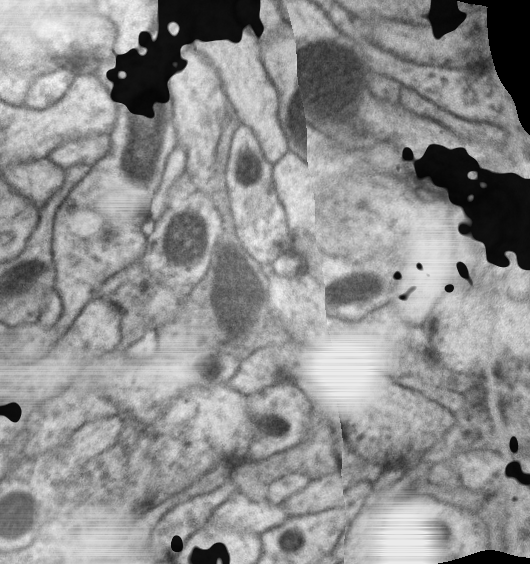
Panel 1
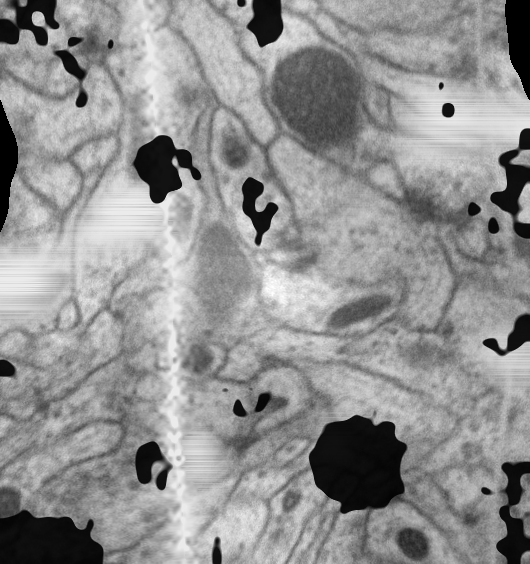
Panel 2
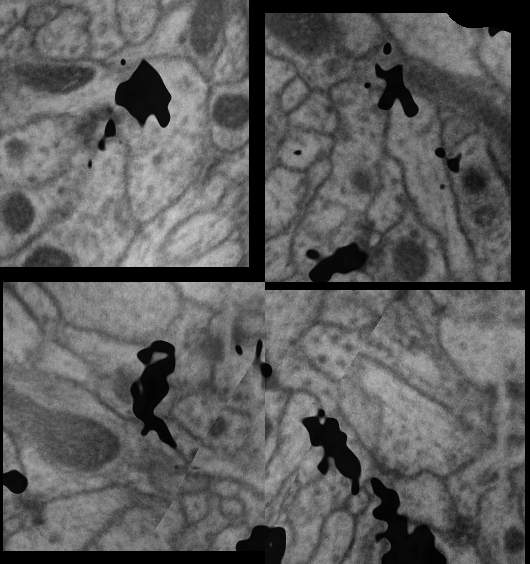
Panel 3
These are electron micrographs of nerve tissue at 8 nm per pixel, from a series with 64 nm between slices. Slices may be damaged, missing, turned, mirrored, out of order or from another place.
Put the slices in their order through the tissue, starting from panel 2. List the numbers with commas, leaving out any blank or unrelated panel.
2, 1, 3

